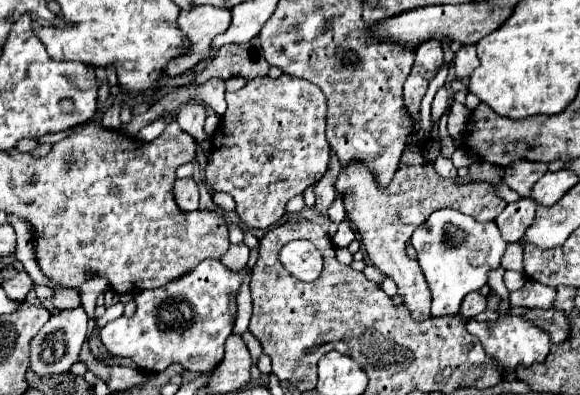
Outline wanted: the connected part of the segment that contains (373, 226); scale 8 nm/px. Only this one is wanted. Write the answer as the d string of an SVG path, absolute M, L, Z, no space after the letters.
M413 135L407 139L407 147L401 155L401 163L397 169L395 179L383 189L375 183L375 177L367 167L359 167L359 163L351 163L345 167L337 181L335 189L343 197L347 219L355 223L357 231L361 233L361 243L367 249L369 259L377 269L381 269L387 277L391 277L397 287L403 303L411 309L413 319L427 319L431 313L431 291L423 279L423 271L417 261L409 259L405 253L407 241L411 239L413 231L427 221L427 217L443 207L459 209L461 213L471 215L475 221L487 223L495 221L495 217L505 209L505 201L495 193L491 183L483 181L465 181L457 183L453 179L443 179L437 175L433 165L425 165L423 159L423 145L411 145Z

